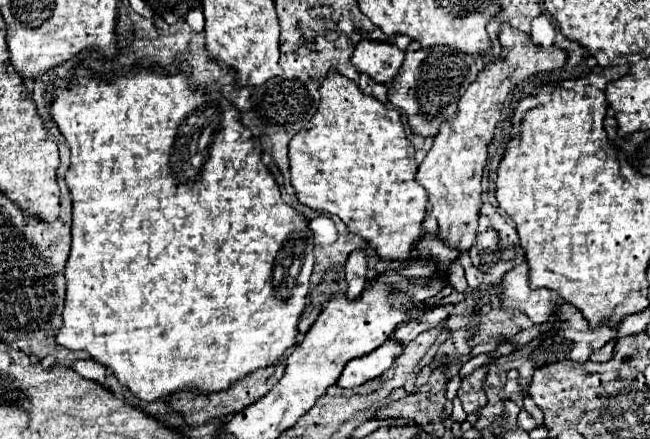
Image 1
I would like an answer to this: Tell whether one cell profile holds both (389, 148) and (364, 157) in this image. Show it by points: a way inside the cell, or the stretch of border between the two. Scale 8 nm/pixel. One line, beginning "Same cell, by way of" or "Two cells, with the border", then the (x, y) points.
Same cell, by way of (389, 150)

